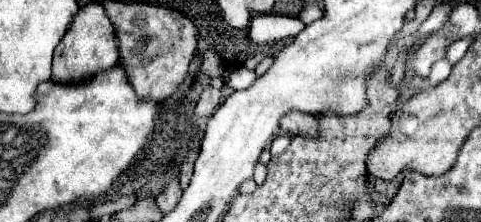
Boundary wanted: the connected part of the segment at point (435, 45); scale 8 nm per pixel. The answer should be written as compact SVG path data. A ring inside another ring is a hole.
M437 31L435 35L431 35L427 39L427 43L423 43L411 57L411 69L421 75L421 77L427 77L429 75L429 69L435 61L443 59L445 55L445 49L447 45L451 43L449 37L445 37L441 31Z

